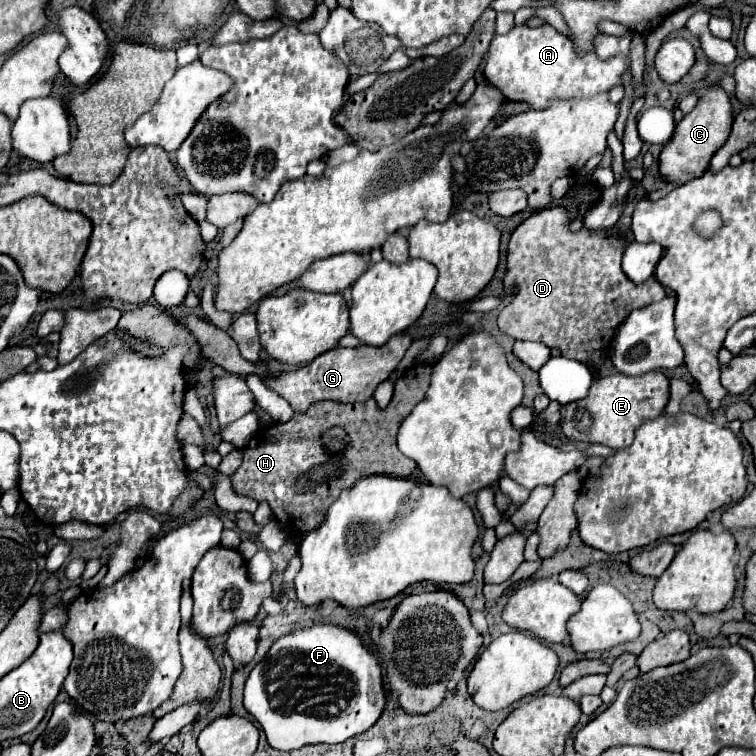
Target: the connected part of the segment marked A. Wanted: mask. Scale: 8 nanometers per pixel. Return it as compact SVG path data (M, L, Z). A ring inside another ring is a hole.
M522 25L492 39L484 75L508 101L528 103L530 109L546 109L556 99L588 99L596 93L610 91L612 87L622 85L626 69L628 61L624 57L602 61L596 53L576 55L574 43L566 35L560 35L552 25L536 29Z

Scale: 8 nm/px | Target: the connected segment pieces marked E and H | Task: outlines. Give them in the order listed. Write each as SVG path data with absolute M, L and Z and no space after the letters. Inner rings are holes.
M650 371L640 377L628 377L622 373L598 377L584 399L562 407L560 429L570 441L602 443L612 449L622 449L634 441L634 431L642 421L664 413L668 399L670 381L660 371Z
M430 363L410 367L396 379L394 397L386 409L380 409L374 397L354 405L320 401L306 413L294 415L288 423L274 423L272 427L260 429L242 451L242 465L232 475L234 491L238 495L254 497L256 501L268 501L282 527L310 533L324 521L328 507L336 501L340 491L350 489L362 477L410 477L416 463L398 451L396 433L404 417L424 399L430 385L430 373ZM332 427L342 427L348 433L346 449L340 453L330 453L322 443L322 435Z

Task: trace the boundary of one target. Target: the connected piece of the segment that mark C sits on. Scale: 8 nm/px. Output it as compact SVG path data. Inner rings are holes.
M714 85L710 91L706 91L696 109L684 115L684 119L676 125L672 139L664 145L658 167L662 179L676 185L684 185L692 179L702 177L708 171L708 161L712 159L712 153L716 153L716 149L720 149L720 145L728 139L732 121L732 103L724 89L720 85Z

